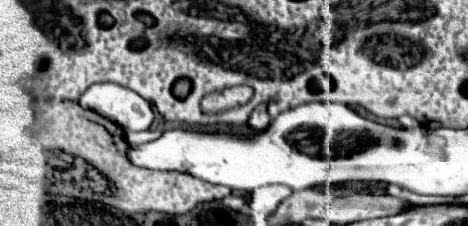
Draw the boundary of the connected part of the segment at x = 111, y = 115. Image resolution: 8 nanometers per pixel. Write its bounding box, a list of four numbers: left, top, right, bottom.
[79,83,153,131]

